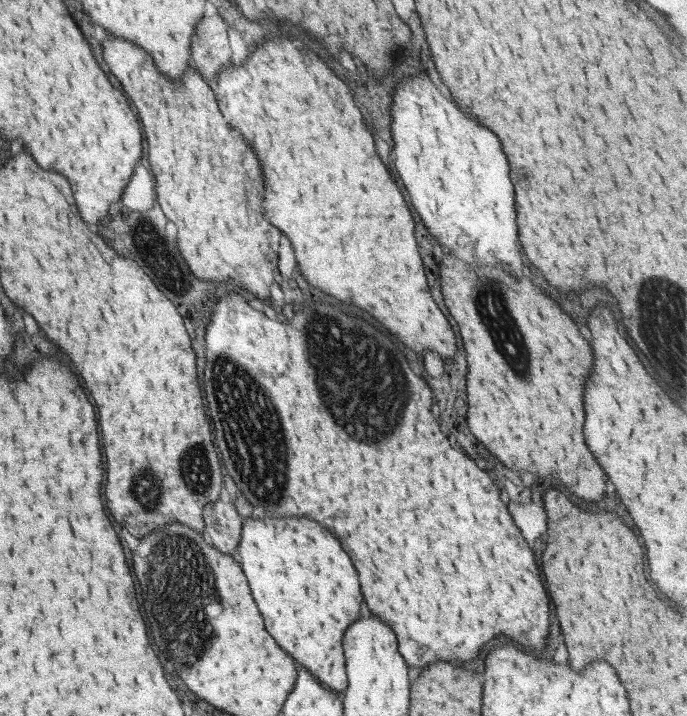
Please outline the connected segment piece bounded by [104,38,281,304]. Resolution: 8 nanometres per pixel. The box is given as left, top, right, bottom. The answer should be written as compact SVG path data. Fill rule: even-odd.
M106 38L104 62L120 82L129 102L136 106L148 142L148 160L155 178L158 202L166 218L176 225L177 247L192 275L213 284L232 278L232 282L244 288L247 294L272 304L270 286L275 282L274 269L279 265L280 234L266 222L265 212L262 214L264 188L260 161L246 142L236 142L238 138L221 113L215 92L193 63L189 63L179 82L173 82L159 73L152 57L141 46L124 42L124 38Z

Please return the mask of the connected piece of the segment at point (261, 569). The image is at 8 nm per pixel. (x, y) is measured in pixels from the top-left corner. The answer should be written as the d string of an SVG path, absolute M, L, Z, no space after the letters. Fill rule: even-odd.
M304 518L246 520L238 543L237 557L250 582L252 596L264 616L270 636L278 642L278 646L282 646L282 650L286 650L286 654L294 658L297 666L305 666L319 678L321 684L343 696L347 689L347 672L342 636L346 628L360 618L362 594L358 574L340 542L318 522Z

